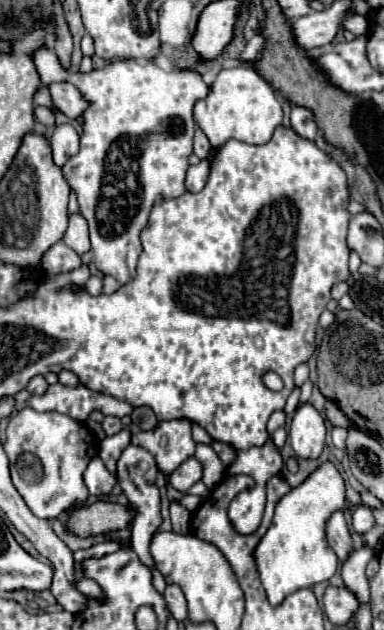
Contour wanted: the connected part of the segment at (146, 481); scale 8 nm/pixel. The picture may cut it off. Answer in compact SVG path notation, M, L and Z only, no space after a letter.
M128 445L124 451L122 451L122 457L118 461L118 485L122 487L124 495L128 497L128 503L130 507L136 511L134 515L134 521L132 521L132 549L136 551L136 555L140 557L140 561L148 567L152 567L152 573L154 573L154 587L164 593L166 589L166 581L162 577L162 573L158 569L154 569L154 561L150 557L150 551L148 551L148 545L150 545L150 539L152 535L158 531L158 527L162 525L162 517L160 517L160 495L158 495L158 487L156 487L156 475L158 475L158 467L156 467L156 461L154 457L142 449L142 447L136 447L136 445Z

